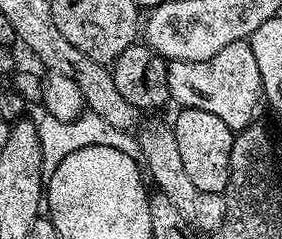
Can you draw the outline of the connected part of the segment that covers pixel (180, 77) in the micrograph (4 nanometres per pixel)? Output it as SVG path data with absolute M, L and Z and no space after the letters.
M248 41L227 44L220 52L215 52L211 60L198 62L169 62L167 82L170 99L181 108L199 108L219 116L227 128L240 132L254 125L253 113L257 105L262 105L263 91L259 64L255 64L255 52L251 52Z

